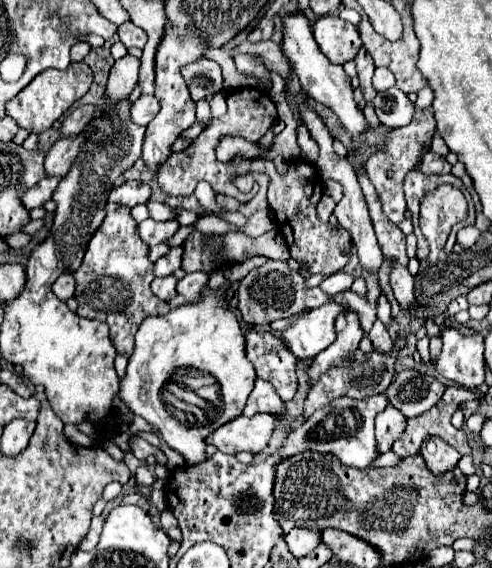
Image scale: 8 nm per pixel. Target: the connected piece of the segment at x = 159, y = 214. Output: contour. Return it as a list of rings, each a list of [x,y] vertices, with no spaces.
[[[149,200],[146,203],[150,217],[157,221],[167,221],[174,216],[173,210],[166,204],[159,203],[154,200]]]

